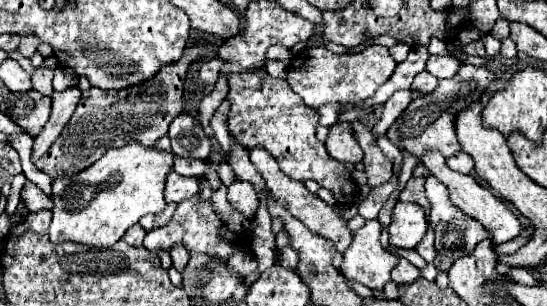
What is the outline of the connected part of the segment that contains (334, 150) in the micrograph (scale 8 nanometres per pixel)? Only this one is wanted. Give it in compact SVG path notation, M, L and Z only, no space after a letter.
M336 123L330 127L330 133L326 137L326 149L330 157L340 163L356 165L358 161L362 161L362 149L352 137L348 123Z

